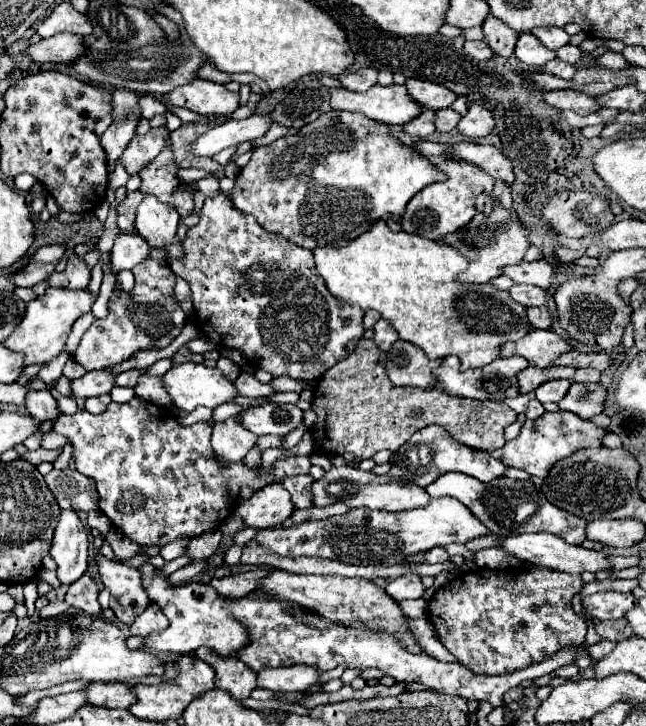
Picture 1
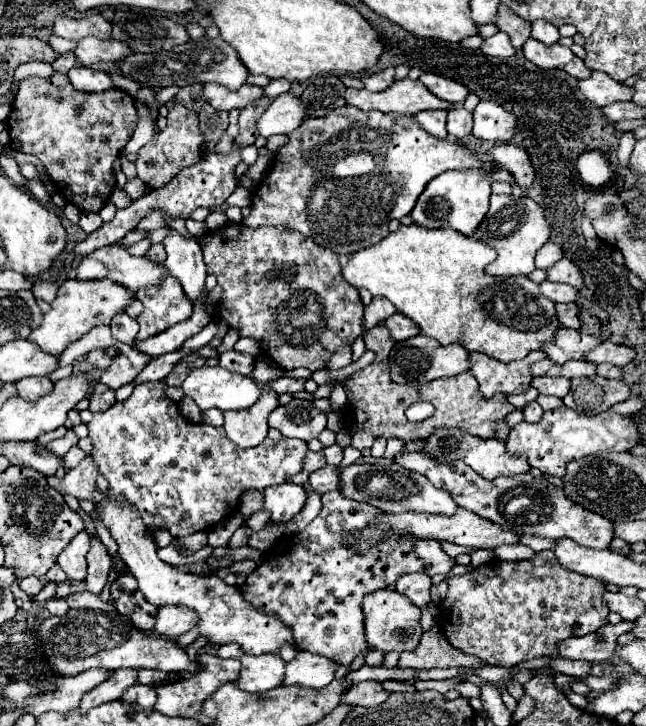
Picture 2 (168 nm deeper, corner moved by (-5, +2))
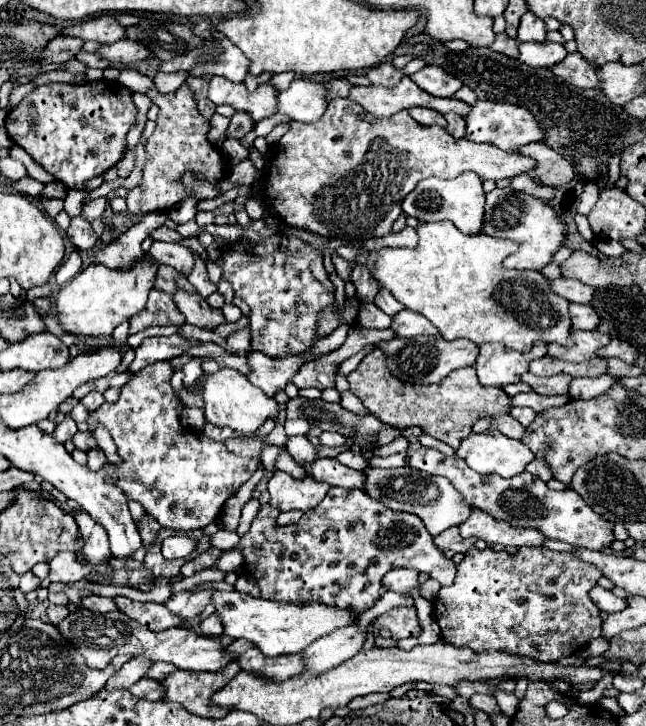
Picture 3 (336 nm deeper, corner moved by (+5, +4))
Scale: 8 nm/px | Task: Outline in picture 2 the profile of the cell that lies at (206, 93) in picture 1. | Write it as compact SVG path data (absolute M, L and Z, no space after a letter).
M208 83L200 91L200 101L206 101L214 109L220 109L220 111L242 109L260 97L264 97L264 91L260 87L252 87L252 85L242 85L238 91L228 91L222 85Z

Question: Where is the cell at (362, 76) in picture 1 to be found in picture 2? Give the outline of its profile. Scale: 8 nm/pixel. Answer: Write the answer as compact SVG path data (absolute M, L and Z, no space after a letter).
M388 67L388 69L378 71L378 73L362 75L360 79L362 79L362 83L364 83L364 87L366 87L368 91L382 91L382 89L386 89L386 87L394 81L394 69Z

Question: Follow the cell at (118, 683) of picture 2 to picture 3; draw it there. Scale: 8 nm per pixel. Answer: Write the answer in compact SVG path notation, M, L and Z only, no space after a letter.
M134 657L132 661L124 663L124 667L110 677L106 687L118 687L118 689L130 689L134 683L138 683L142 677L146 677L146 671L152 667L152 661L146 657Z

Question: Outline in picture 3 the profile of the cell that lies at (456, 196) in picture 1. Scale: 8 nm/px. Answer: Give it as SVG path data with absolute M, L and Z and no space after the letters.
M466 171L458 175L456 179L438 179L438 177L428 177L406 199L402 201L402 211L410 217L416 217L422 223L434 223L434 221L444 221L450 219L462 233L474 235L482 231L482 217L484 217L484 189L482 189L482 179Z

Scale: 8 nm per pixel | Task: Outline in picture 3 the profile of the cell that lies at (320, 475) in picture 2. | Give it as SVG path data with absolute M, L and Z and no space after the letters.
M318 459L312 465L312 475L318 481L330 483L334 487L350 487L350 489L364 489L366 473L350 469L336 459Z

